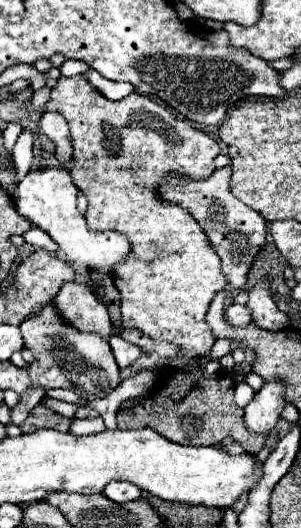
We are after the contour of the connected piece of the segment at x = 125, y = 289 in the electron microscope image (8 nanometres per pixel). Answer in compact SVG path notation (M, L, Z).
M83 73L57 79L57 85L53 87L51 99L47 103L47 111L61 113L69 123L75 159L69 171L73 183L89 199L85 213L89 227L95 231L121 231L129 235L133 243L131 257L123 265L117 265L113 271L115 287L121 293L121 319L125 327L137 327L153 341L169 341L185 349L183 359L177 363L177 369L183 369L193 357L207 355L215 343L215 335L209 331L205 315L213 295L227 285L227 279L221 271L219 255L213 251L213 245L209 243L199 223L195 223L193 215L177 205L157 199L155 187L159 179L163 179L169 171L177 171L193 179L211 175L211 171L215 171L213 159L221 153L219 143L207 133L195 129L189 121L177 119L167 107L155 103L147 95L131 93L119 101L103 97Z

